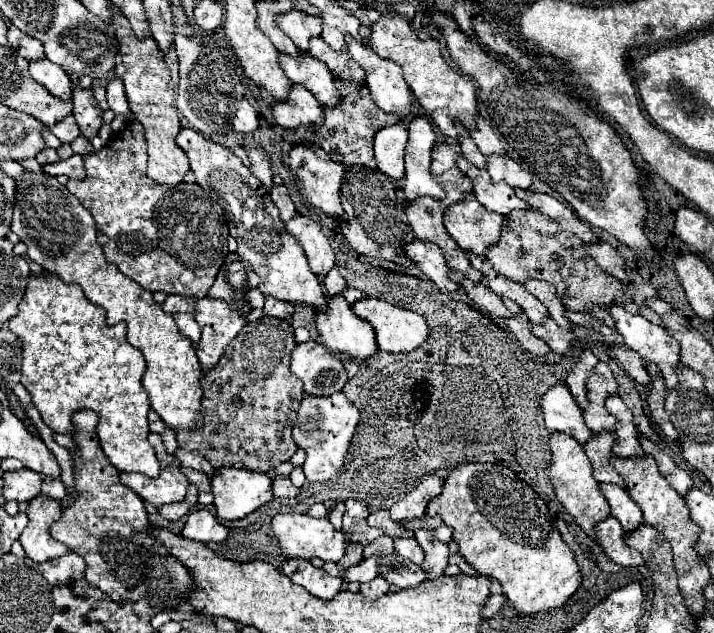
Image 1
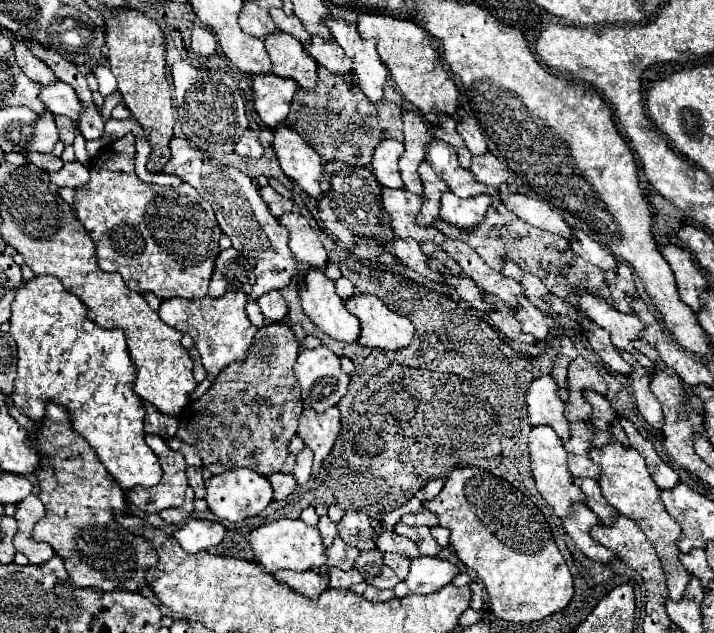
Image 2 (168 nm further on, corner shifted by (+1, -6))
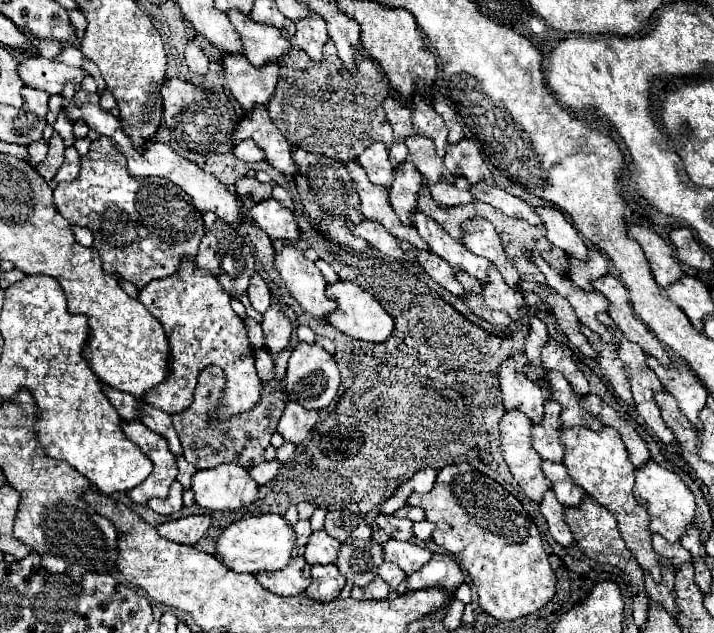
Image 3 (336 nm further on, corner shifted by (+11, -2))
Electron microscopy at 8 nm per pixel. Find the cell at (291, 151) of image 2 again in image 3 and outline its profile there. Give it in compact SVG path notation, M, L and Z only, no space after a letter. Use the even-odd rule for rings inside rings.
M256 104L252 112L246 112L242 120L234 126L230 138L232 138L232 146L252 138L258 144L258 148L264 150L270 166L274 166L286 176L296 174L296 164L292 160L292 144L284 140L282 132L272 124L266 106Z

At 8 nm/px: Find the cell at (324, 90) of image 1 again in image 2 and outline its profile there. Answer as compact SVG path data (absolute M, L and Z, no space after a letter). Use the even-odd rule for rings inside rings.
M278 30L270 34L264 44L272 60L272 72L276 76L292 78L306 90L316 88L318 64L306 54L302 44L294 36Z

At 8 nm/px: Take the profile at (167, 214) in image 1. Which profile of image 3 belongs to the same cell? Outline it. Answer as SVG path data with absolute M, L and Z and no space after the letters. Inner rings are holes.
M104 136L92 142L90 152L82 156L82 168L76 180L60 182L54 190L54 200L58 212L74 224L88 228L94 236L94 248L102 256L102 268L108 274L116 274L138 288L144 288L150 280L172 276L180 262L186 258L194 258L198 252L198 244L204 236L204 222L202 214L192 204L192 198L168 180L140 180L130 176L126 170L126 160L116 148L112 148L112 140L104 140Z

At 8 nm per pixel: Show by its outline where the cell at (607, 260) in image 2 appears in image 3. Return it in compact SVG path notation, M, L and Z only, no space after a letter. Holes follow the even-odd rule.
M538 206L536 214L542 218L542 222L546 226L546 238L554 246L562 248L568 256L574 256L580 260L584 256L588 256L588 248L586 248L584 240L578 236L576 228L566 220L566 216L560 210Z

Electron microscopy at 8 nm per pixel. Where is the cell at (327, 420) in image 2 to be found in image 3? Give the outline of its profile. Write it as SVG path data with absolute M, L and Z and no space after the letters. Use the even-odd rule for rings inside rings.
M288 402L278 424L278 432L282 434L284 440L298 444L310 434L316 420L318 420L318 410L306 410L296 402Z

